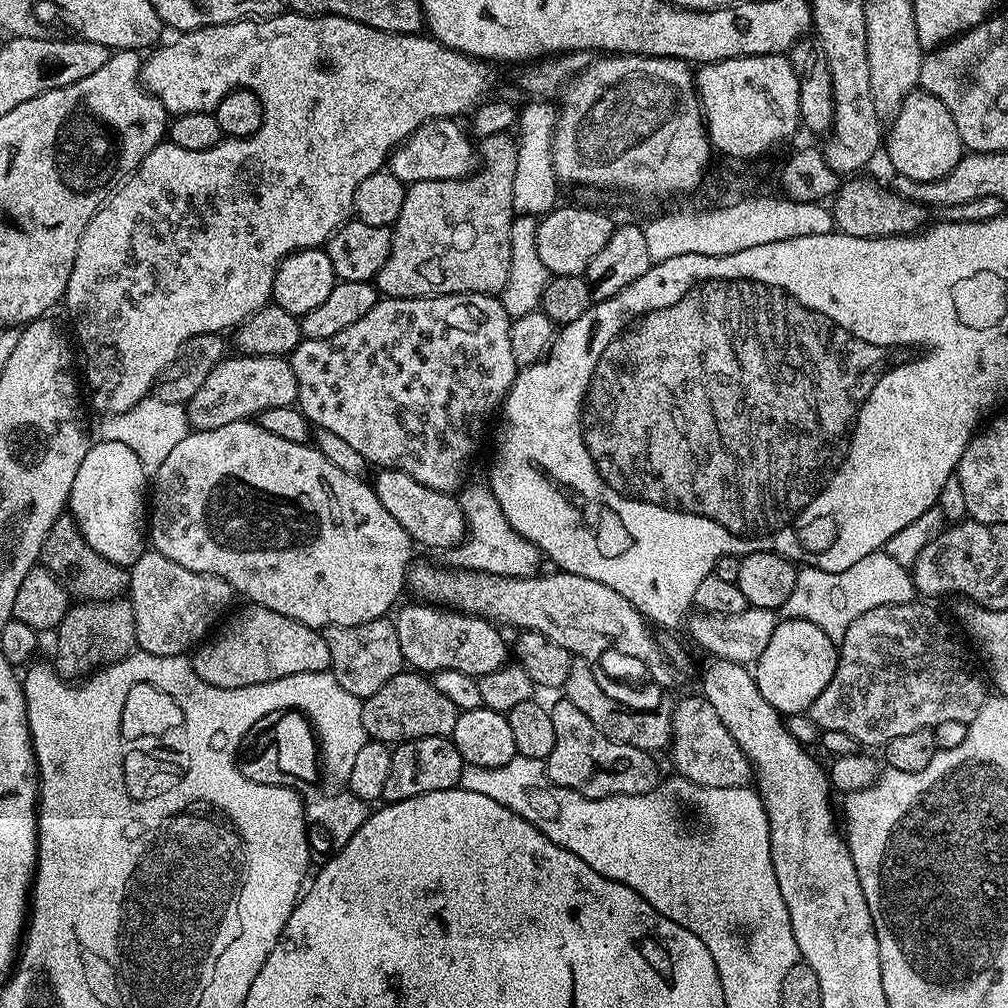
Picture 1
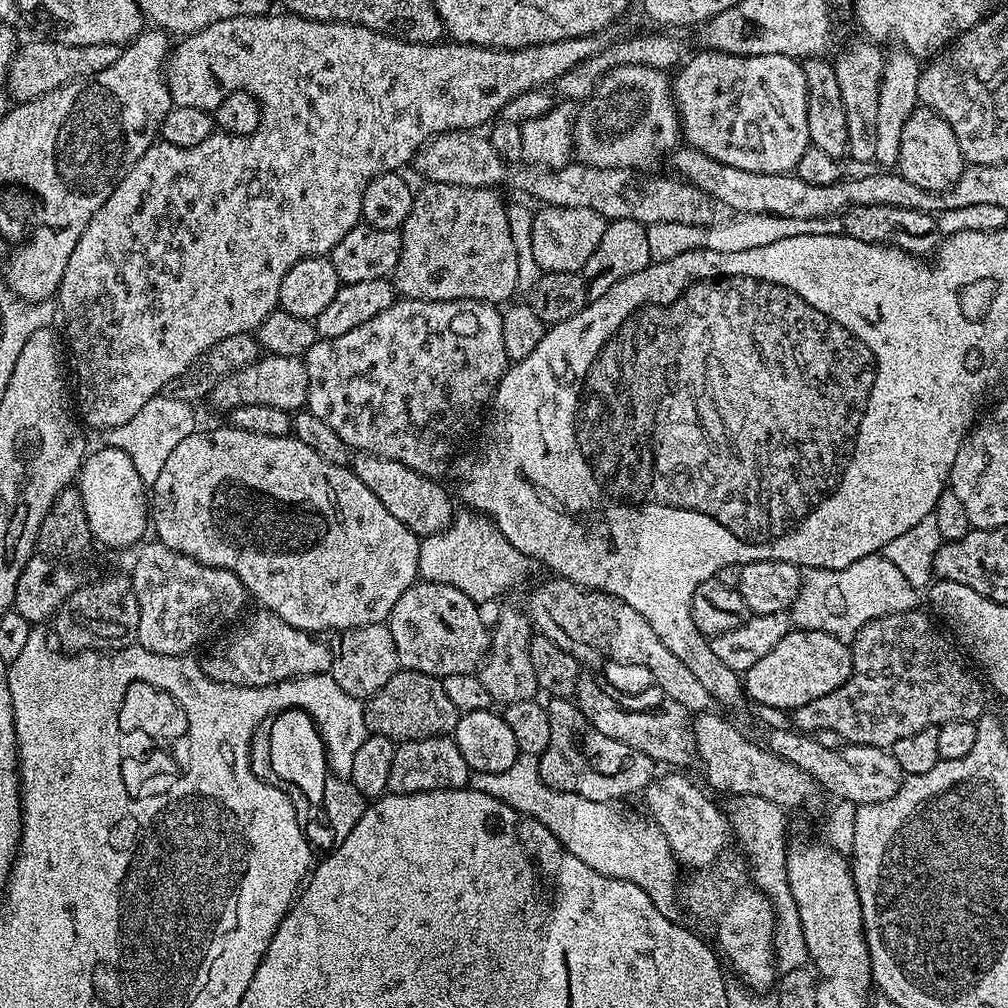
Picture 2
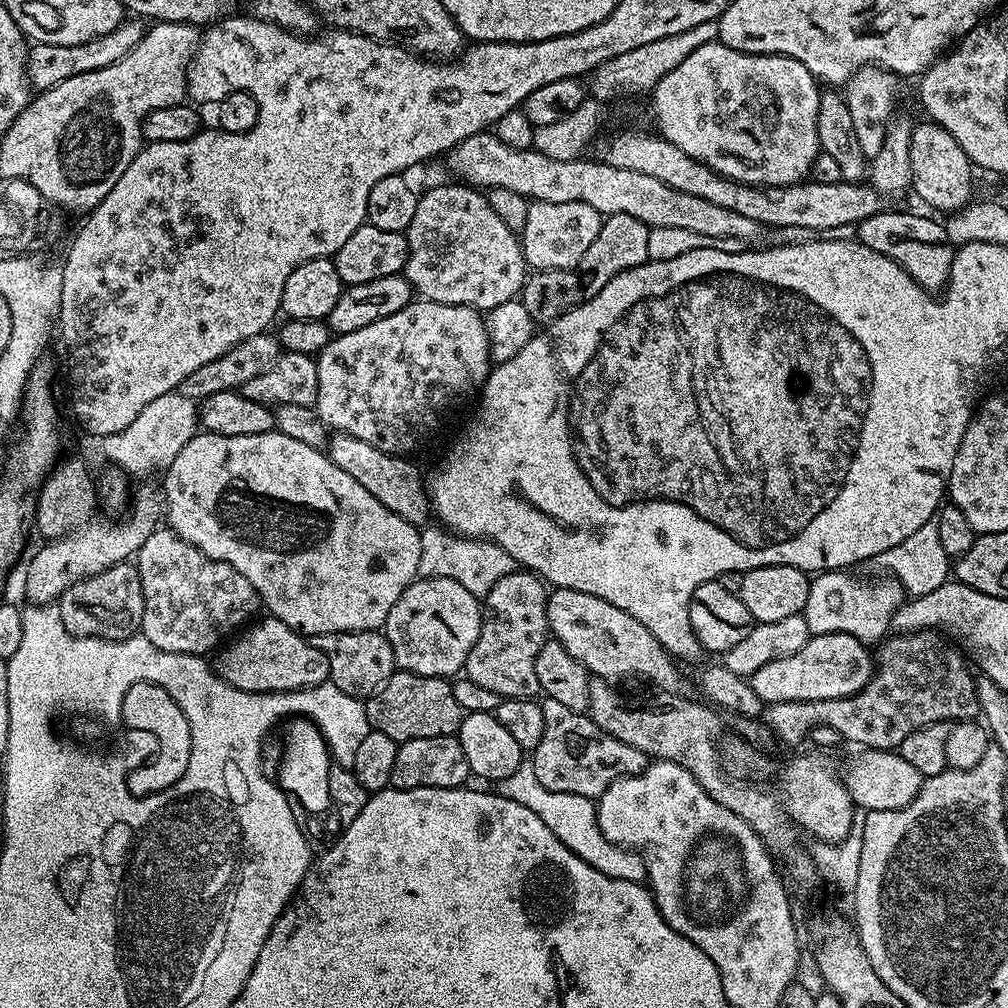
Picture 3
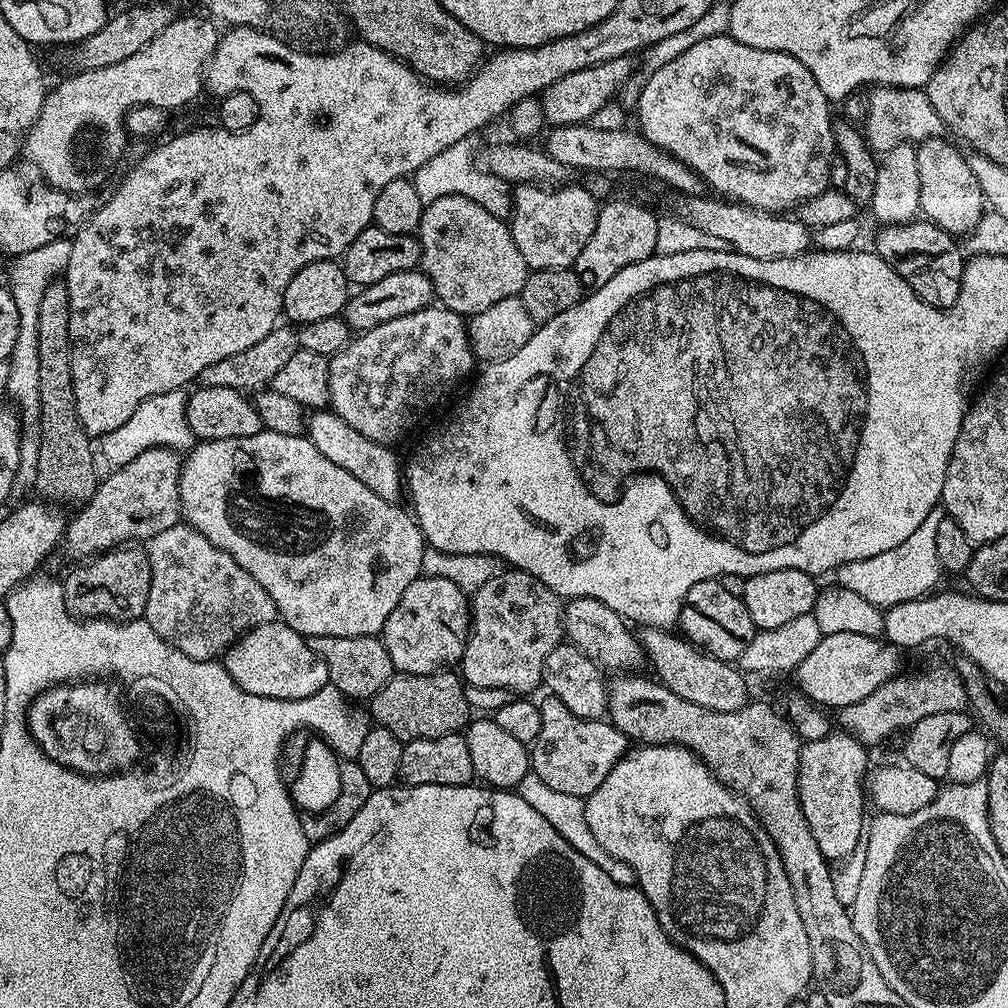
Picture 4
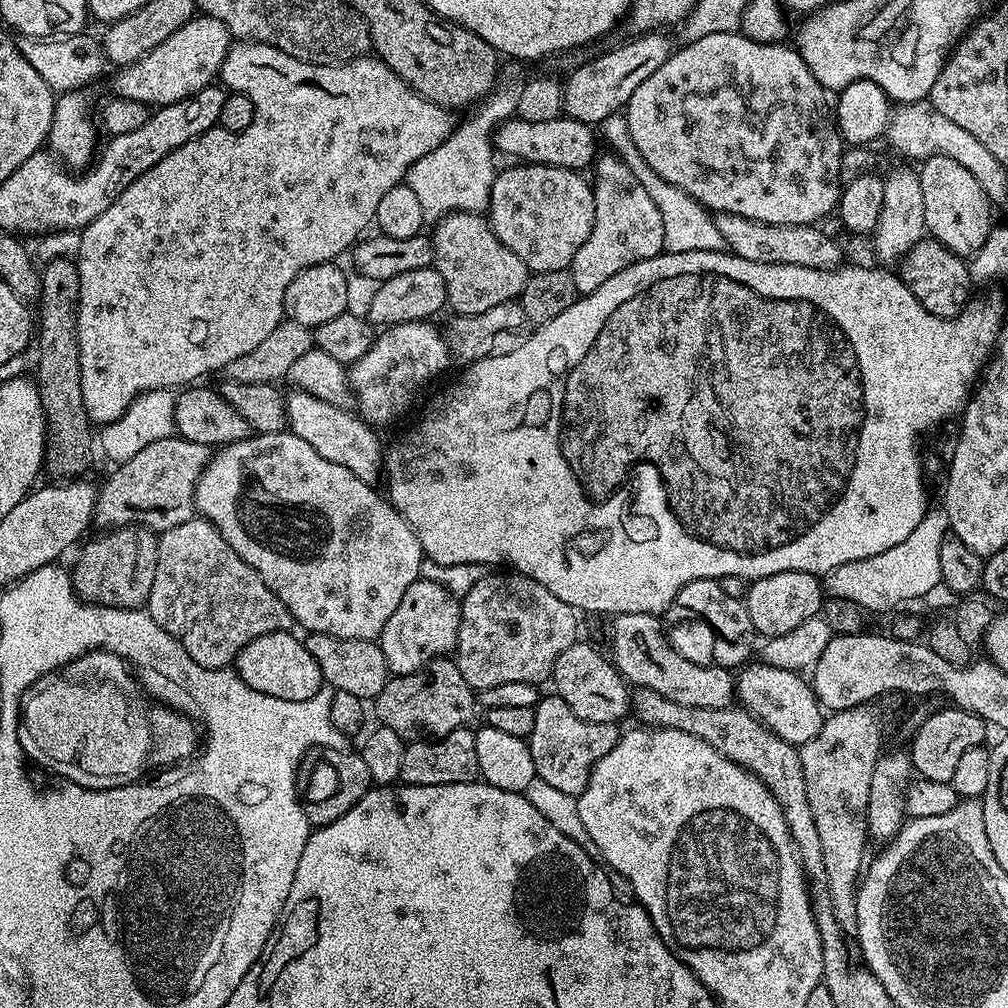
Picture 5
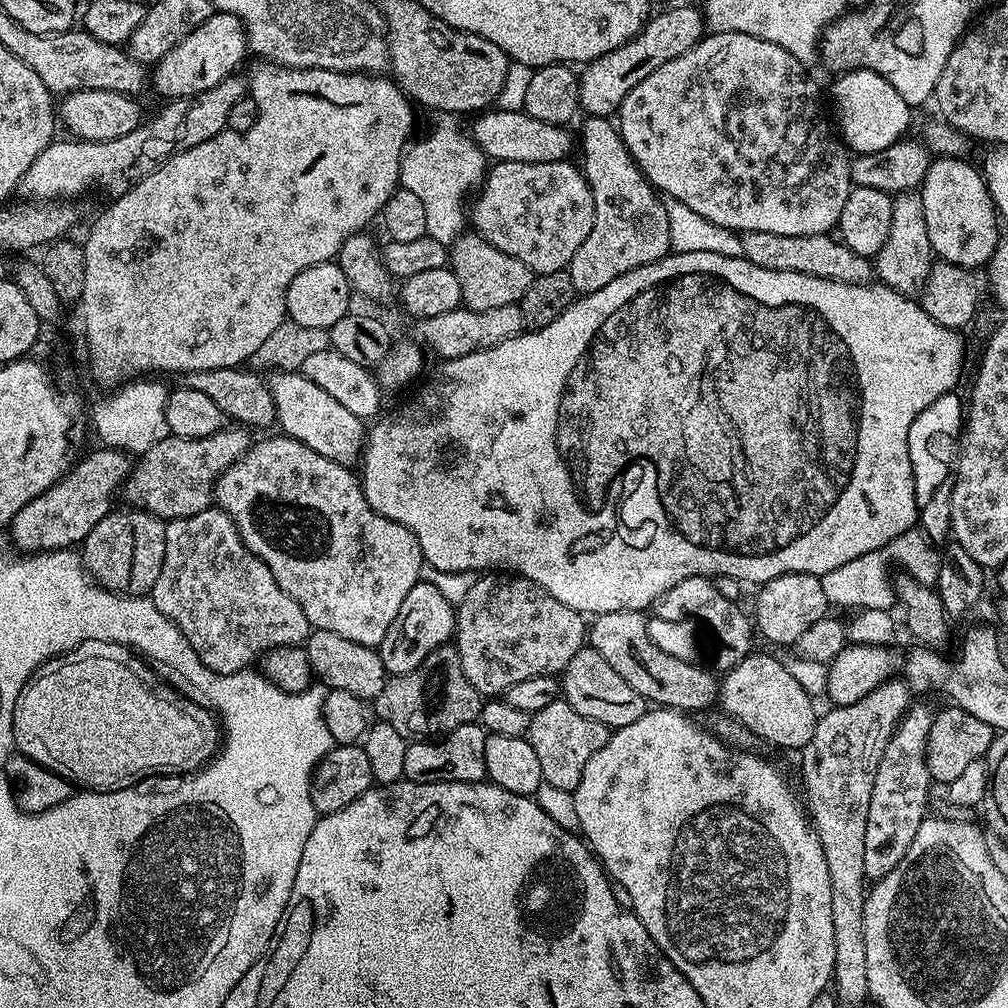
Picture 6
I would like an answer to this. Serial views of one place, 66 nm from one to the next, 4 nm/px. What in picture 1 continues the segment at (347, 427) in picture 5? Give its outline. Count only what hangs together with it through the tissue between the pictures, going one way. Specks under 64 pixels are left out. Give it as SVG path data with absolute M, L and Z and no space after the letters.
M382 468L375 474L376 480L371 481L371 486L378 494L378 502L386 506L386 514L392 515L419 547L421 544L424 548L447 550L463 544L464 537L468 535L468 523L459 499L453 493L430 490L430 486L414 482L414 478L410 478L410 474L402 474L402 470Z

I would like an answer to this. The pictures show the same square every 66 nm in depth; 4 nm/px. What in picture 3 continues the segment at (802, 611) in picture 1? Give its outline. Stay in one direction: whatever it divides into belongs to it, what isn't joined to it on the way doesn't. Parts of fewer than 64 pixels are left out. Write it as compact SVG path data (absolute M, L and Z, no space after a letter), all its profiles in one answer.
M848 570L819 573L810 583L810 594L803 610L804 621L813 636L850 634L869 646L889 635L895 612L906 600L904 588L891 578L876 578L871 584Z

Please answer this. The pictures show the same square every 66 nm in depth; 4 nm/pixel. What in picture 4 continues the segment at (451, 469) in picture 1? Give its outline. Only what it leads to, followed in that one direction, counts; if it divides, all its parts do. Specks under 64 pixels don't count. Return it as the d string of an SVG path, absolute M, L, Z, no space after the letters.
M429 306L422 310L414 310L414 314L402 314L402 318L382 322L382 326L374 326L370 330L359 333L355 338L349 339L348 345L342 350L338 350L338 354L330 357L328 361L328 373L330 374L330 398L328 402L331 411L336 412L338 418L342 418L342 422L354 426L354 430L358 430L358 434L366 434L366 438L370 438L374 442L392 446L395 445L395 440L402 439L419 422L420 416L426 415L459 380L466 379L465 381L467 381L473 375L472 364L474 365L472 343L468 341L468 326L465 317L459 316L457 312L451 312L449 308L443 306Z

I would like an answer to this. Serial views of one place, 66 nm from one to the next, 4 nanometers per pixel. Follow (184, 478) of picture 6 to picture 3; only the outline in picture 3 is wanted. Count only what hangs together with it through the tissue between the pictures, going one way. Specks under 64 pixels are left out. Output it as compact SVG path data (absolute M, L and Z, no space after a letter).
M152 484L142 485L137 492L135 489L130 496L130 507L124 514L121 520L94 518L85 528L78 528L68 536L49 539L45 548L38 549L24 572L24 596L28 602L51 604L59 601L60 595L70 590L74 582L82 582L82 578L102 574L102 570L110 570L110 566L131 561L140 551L142 542L146 542L165 519L161 489Z

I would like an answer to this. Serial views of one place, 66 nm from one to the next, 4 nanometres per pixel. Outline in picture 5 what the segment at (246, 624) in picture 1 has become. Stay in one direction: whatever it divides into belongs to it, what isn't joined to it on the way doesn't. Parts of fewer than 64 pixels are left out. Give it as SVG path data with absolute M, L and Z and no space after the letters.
M285 630L254 638L254 642L247 644L236 656L234 671L248 686L262 694L270 694L276 700L306 702L306 698L314 698L314 694L325 687L325 682L318 662L310 658L310 650L306 650L303 639L292 634Z

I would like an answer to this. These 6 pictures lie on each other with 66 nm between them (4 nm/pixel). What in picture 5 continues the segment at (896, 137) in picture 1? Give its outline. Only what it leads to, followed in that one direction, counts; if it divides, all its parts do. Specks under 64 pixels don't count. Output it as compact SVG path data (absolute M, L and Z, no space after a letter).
M929 156L919 165L918 175L922 186L927 235L954 254L971 257L986 242L994 227L994 205L982 186L978 186L978 178L974 178L966 166L945 156Z

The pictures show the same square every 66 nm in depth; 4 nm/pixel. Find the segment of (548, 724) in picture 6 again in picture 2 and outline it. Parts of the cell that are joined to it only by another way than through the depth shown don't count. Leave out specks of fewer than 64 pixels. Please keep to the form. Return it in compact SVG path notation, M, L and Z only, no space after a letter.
M552 698L547 701L550 718L550 746L538 757L542 782L554 790L562 790L566 794L578 794L582 798L590 798L594 802L617 802L623 796L643 793L644 789L656 779L658 765L642 750L634 750L623 742L614 742L614 738L606 738L599 730L594 730L584 715L576 709L575 703L568 698Z

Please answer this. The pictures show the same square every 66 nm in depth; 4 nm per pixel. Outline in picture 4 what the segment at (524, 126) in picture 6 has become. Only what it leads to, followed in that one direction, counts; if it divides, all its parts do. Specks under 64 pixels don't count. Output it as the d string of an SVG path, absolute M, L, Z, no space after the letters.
M590 122L567 124L561 128L549 127L543 137L545 140L542 151L569 170L581 168L584 172L641 172L644 176L661 180L684 196L705 195L705 182L695 170L678 162L678 158L674 158L669 152L651 144L639 131L628 131L627 127L595 129Z

